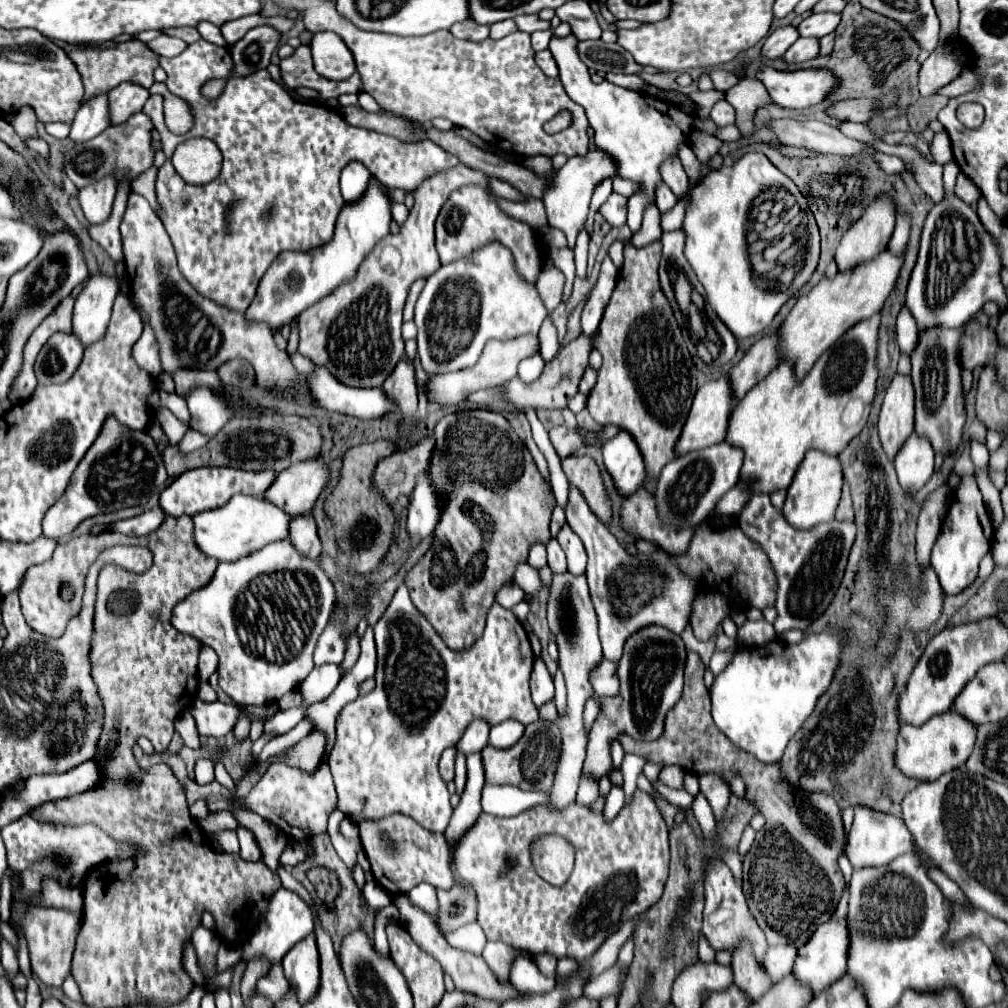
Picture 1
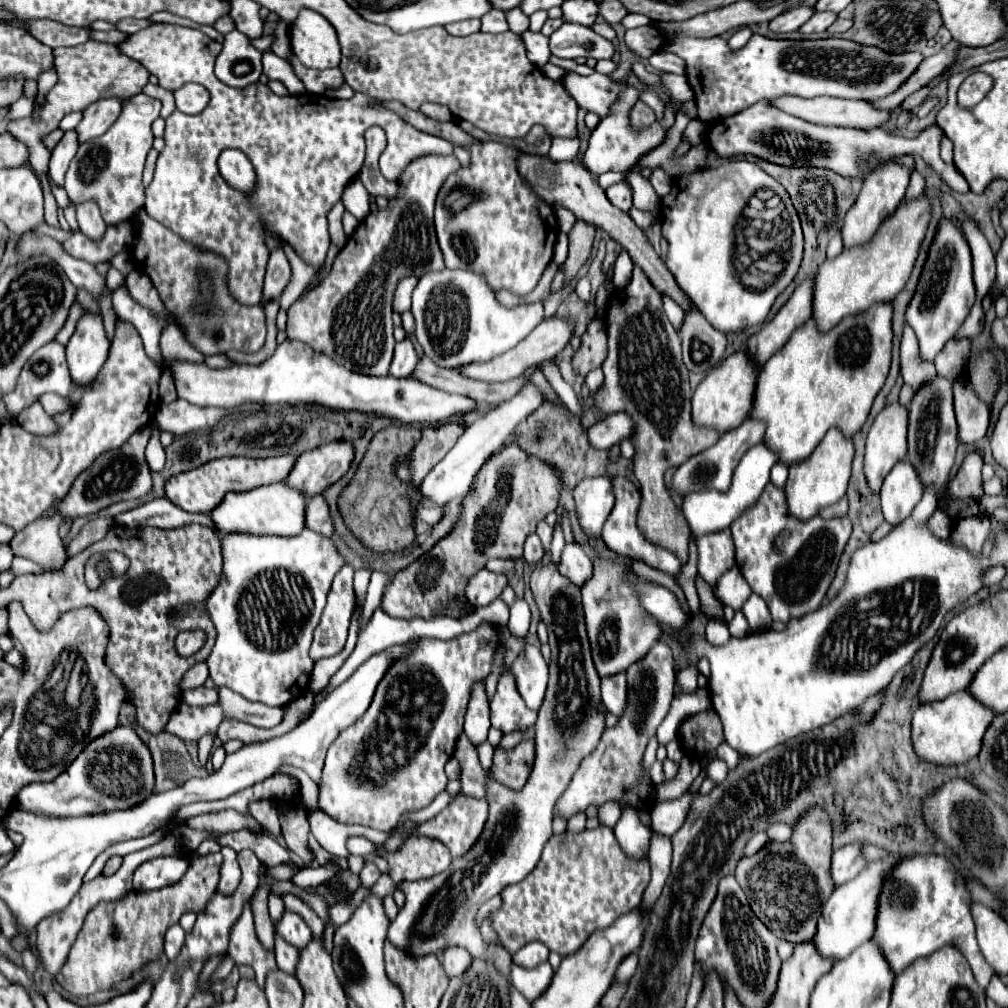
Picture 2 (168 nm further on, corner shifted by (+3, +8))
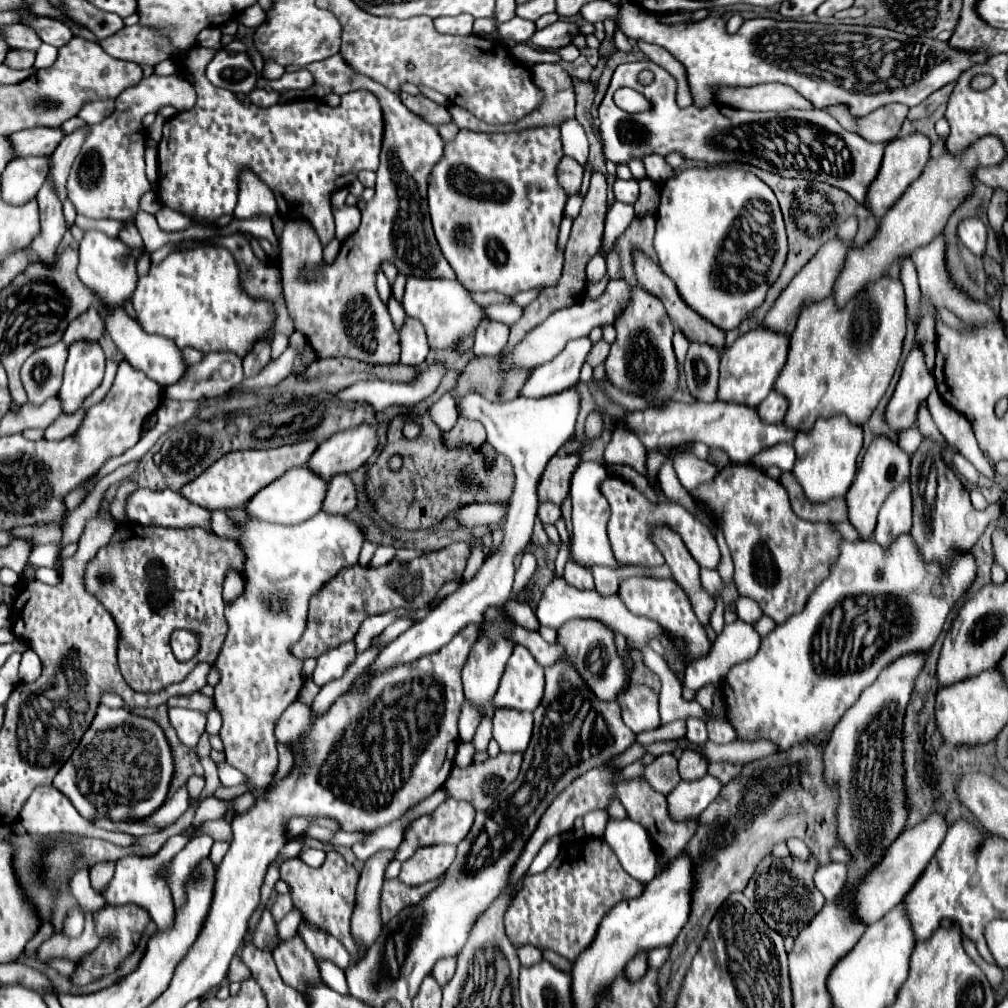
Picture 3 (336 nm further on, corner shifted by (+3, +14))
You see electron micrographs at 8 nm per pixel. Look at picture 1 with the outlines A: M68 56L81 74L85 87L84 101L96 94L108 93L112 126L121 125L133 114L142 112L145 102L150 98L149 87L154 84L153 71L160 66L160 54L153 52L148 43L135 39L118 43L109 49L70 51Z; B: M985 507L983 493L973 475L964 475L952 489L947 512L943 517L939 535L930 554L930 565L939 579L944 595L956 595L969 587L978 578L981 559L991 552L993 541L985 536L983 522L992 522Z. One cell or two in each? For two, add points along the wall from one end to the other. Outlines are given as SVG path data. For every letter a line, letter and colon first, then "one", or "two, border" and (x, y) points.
A: two, border (148, 88), (135, 81), (126, 80), (121, 81), (107, 92)
B: one

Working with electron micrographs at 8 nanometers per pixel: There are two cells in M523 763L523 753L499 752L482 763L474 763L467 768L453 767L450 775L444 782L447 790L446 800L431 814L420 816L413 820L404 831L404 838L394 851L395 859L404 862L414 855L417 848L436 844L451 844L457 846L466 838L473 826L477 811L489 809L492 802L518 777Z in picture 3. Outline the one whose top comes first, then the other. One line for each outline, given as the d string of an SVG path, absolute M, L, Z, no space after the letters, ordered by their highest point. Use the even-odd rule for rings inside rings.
M499 752L497 756L490 757L482 763L474 763L467 768L453 767L446 782L444 782L447 796L455 800L470 802L476 811L489 809L497 794L502 793L518 777L522 763L523 753Z
M446 797L446 800L444 800L434 812L416 818L416 820L413 820L413 822L407 826L402 842L398 845L398 849L394 851L395 859L404 862L408 860L408 858L411 858L416 849L421 846L436 844L451 844L457 846L463 838L466 838L468 831L471 830L476 813L477 811L473 805L470 805L470 802Z

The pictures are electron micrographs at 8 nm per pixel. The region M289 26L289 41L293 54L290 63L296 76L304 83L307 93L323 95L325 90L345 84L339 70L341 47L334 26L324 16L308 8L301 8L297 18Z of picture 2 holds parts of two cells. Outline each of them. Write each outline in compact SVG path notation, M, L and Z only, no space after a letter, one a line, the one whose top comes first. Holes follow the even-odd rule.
M301 8L289 26L291 52L303 66L317 70L339 67L340 43L334 26L324 16Z
M291 56L291 65L296 76L304 83L307 93L323 95L325 90L338 88L338 85L345 84L343 75L339 67L325 70L306 68L297 60L296 56Z

